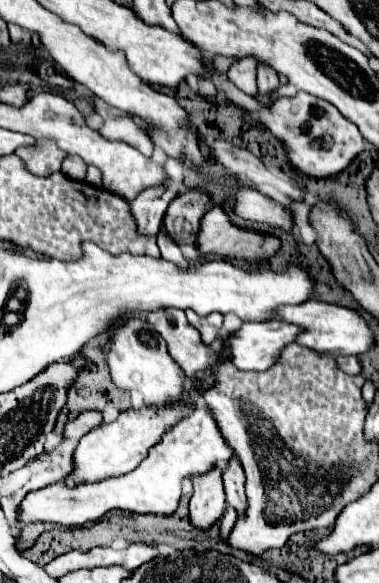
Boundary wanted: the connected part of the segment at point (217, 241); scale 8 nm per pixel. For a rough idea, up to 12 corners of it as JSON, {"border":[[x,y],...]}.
{"border":[[221,207],[201,219],[197,251],[253,267],[279,239],[231,225]]}

